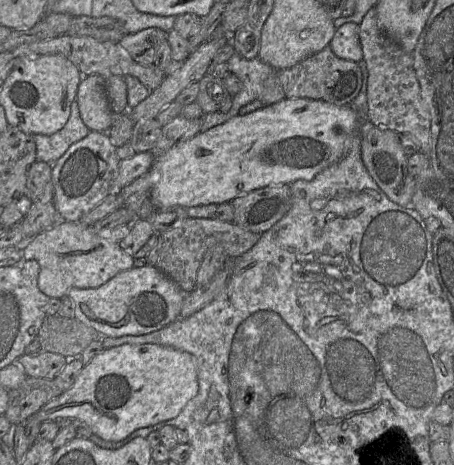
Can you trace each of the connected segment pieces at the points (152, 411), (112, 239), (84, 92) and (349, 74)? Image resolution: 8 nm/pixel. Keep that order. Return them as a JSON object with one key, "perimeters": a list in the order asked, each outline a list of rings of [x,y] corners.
{"perimeters":[[[[122,344],[103,349],[84,365],[73,385],[43,405],[22,423],[78,419],[104,440],[117,442],[137,429],[179,415],[198,393],[195,358],[184,351],[158,344]]],[[[66,221],[30,238],[23,259],[38,262],[39,290],[50,298],[62,299],[73,288],[97,288],[120,272],[133,268],[135,259],[125,246],[129,235],[129,225],[96,232],[92,225]]],[[[83,76],[75,100],[78,102],[81,119],[90,131],[108,132],[112,124],[113,112],[102,77]]],[[[330,47],[305,58],[294,66],[277,70],[286,98],[325,101],[337,106],[350,105],[362,87],[362,69],[356,62],[338,58]]]]}

